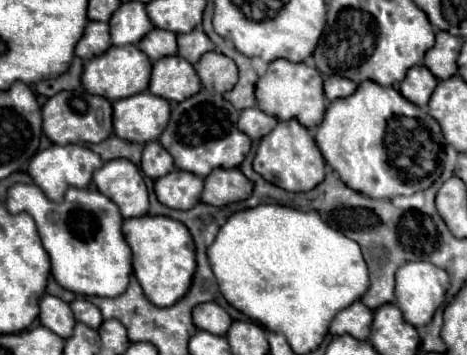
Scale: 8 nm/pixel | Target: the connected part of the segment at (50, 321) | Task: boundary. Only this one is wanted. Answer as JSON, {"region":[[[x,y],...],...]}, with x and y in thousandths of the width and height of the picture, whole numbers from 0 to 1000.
{"region":[[[92,831],[84,865],[88,865],[84,899],[101,927],[113,927],[135,955],[148,955],[156,944],[161,893],[152,882],[148,854],[139,854],[113,831]]]}

